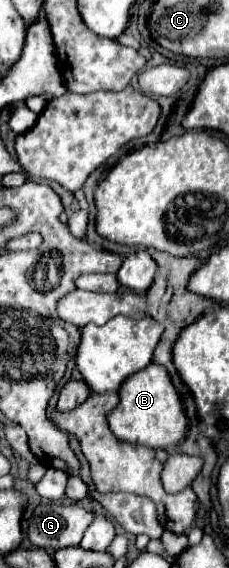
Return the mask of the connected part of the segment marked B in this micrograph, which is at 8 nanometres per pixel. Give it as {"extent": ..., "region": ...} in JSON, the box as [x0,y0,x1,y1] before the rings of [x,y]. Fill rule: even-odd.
{"extent":[107,363,187,449],"region":[[[149,363],[143,373],[137,371],[131,379],[123,381],[123,387],[119,387],[119,403],[107,417],[107,423],[119,441],[151,449],[171,449],[187,435],[187,417],[181,399],[167,375],[167,369],[157,363]]]}

